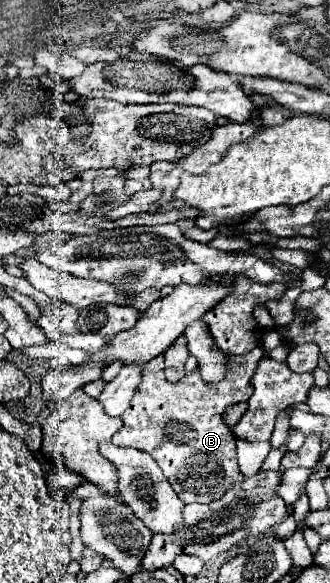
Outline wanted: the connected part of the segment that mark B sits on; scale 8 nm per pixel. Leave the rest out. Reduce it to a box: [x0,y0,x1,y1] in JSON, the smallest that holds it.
[112,348,262,504]

